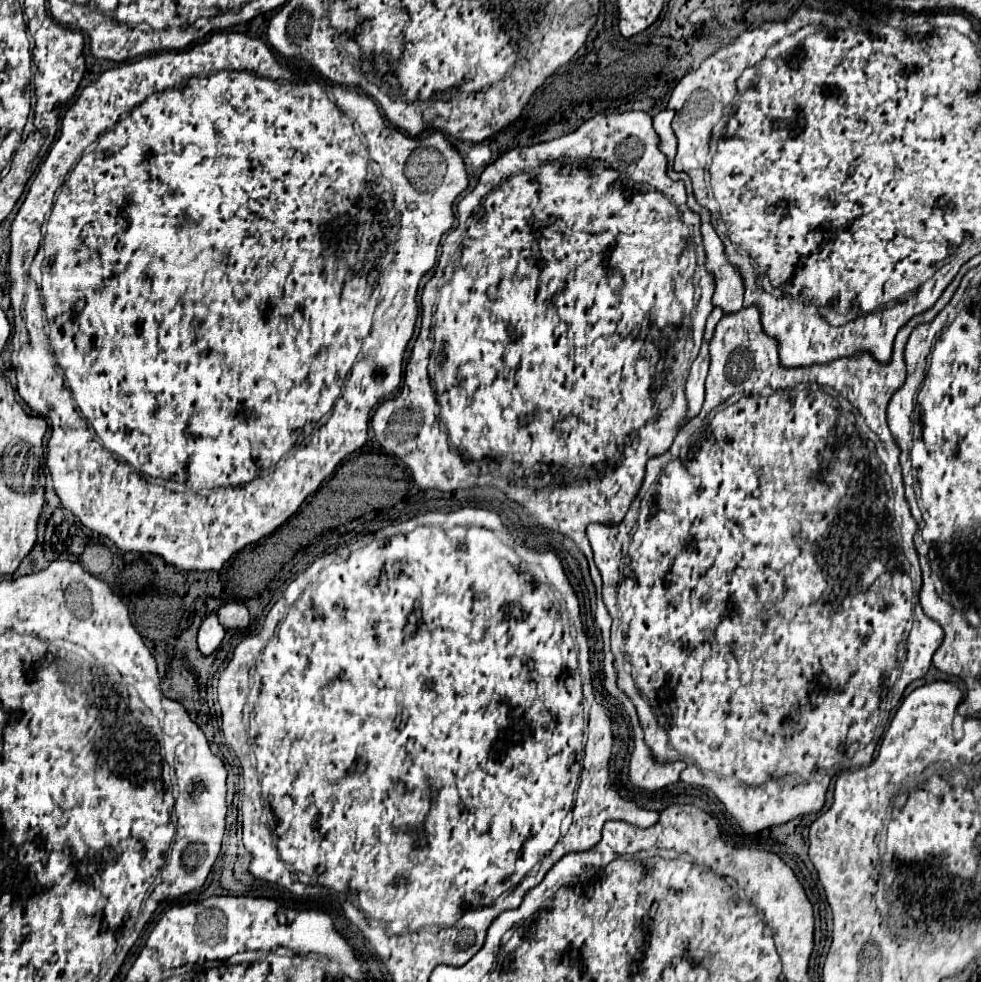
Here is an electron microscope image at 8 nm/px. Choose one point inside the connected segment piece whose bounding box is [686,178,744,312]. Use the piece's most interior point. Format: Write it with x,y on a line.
729,292

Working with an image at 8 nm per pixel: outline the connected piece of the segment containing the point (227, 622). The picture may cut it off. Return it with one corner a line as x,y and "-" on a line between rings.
226,604
218,610
218,618
224,628
246,628
250,624
250,612
244,604

